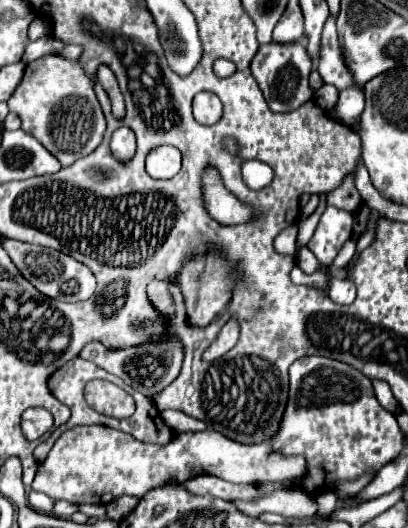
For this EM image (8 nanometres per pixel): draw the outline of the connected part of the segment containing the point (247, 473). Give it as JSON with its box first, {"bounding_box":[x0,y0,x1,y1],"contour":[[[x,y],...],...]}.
{"bounding_box":[32,425,306,505],"contour":[[[94,425],[72,427],[56,439],[46,461],[38,465],[32,489],[74,505],[106,505],[120,495],[142,497],[150,489],[164,485],[170,477],[176,477],[180,483],[202,473],[216,475],[230,483],[284,481],[294,475],[298,477],[304,471],[304,465],[306,461],[302,457],[284,457],[274,453],[268,443],[240,445],[238,441],[232,441],[212,429],[200,433],[178,433],[166,447],[158,447],[132,439],[128,433]]]}

